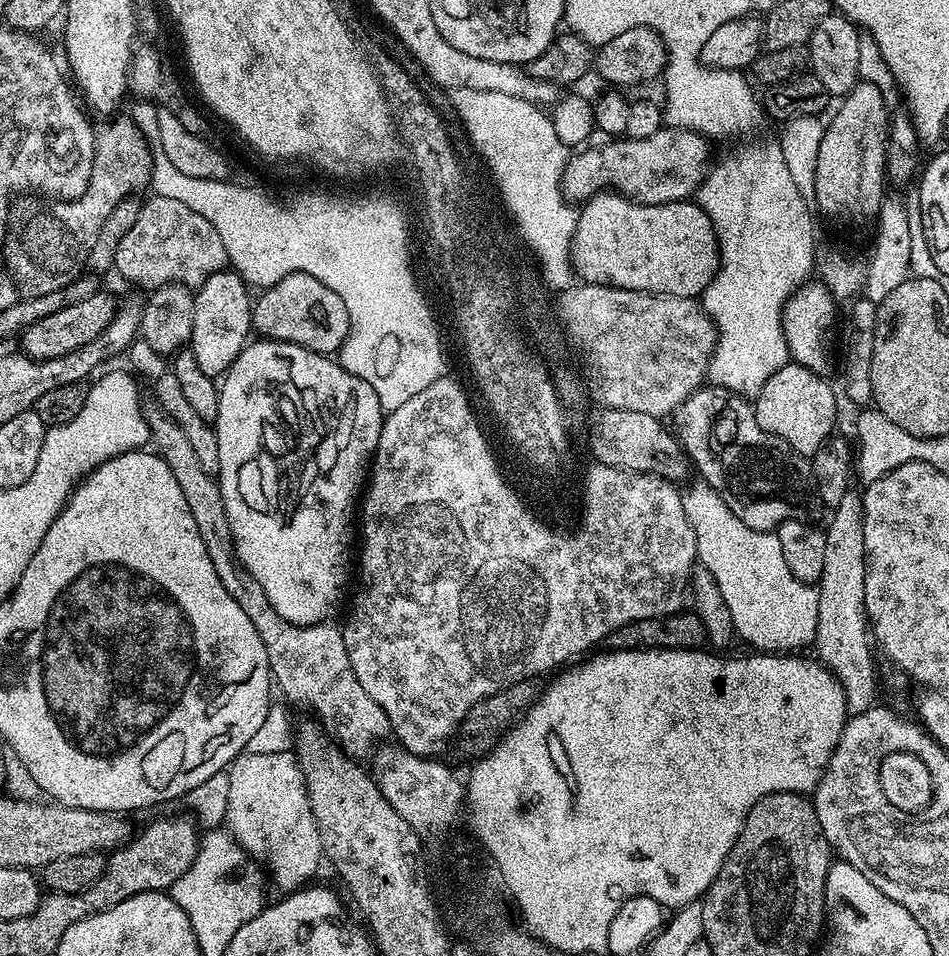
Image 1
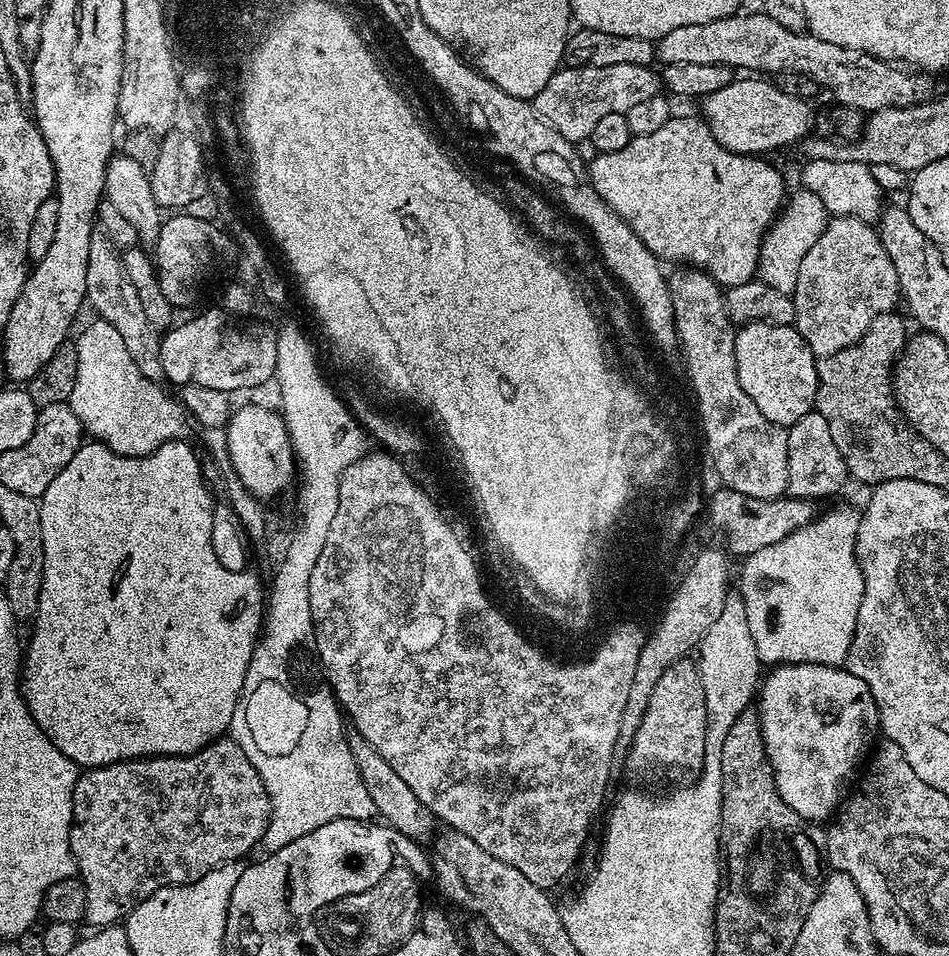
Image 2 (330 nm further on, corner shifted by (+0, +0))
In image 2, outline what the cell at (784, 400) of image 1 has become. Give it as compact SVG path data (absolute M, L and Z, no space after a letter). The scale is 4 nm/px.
M752 321L743 325L737 331L734 342L734 358L738 370L738 382L746 394L750 394L750 402L770 418L770 422L781 426L791 426L798 422L806 413L813 411L816 406L816 391L818 390L818 357L811 352L810 346L802 338L802 334L791 324L767 324L766 322Z

